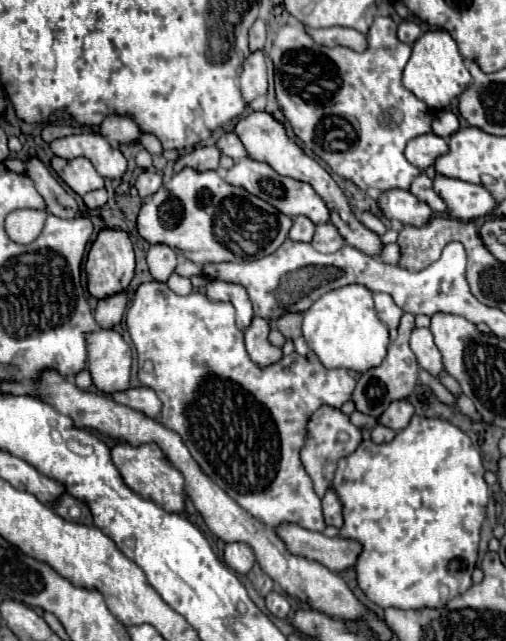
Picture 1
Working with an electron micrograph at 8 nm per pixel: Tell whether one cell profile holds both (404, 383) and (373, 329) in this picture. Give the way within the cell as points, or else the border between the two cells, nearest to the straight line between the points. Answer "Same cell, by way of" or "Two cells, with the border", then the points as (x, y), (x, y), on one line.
Two cells, with the border (358, 375), (380, 365), (386, 358), (387, 348), (392, 342)

